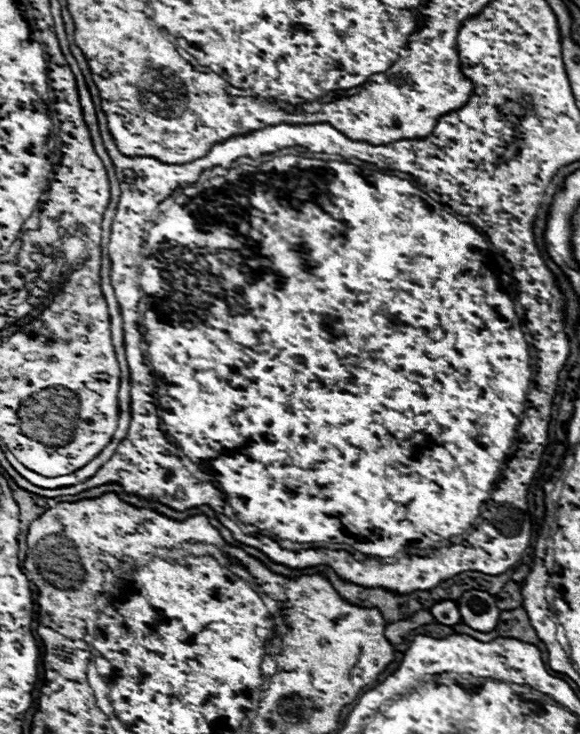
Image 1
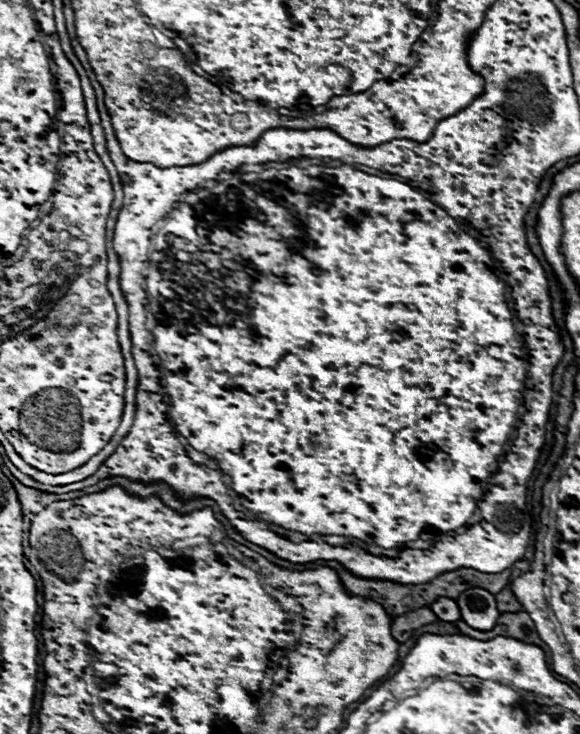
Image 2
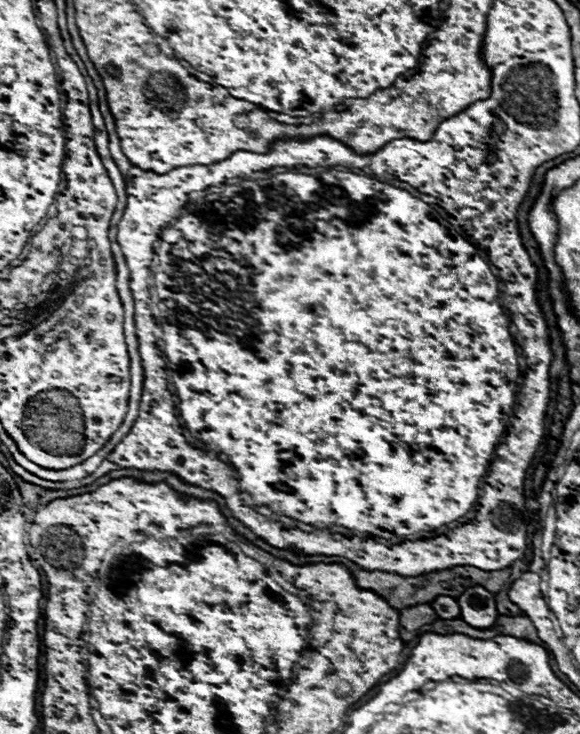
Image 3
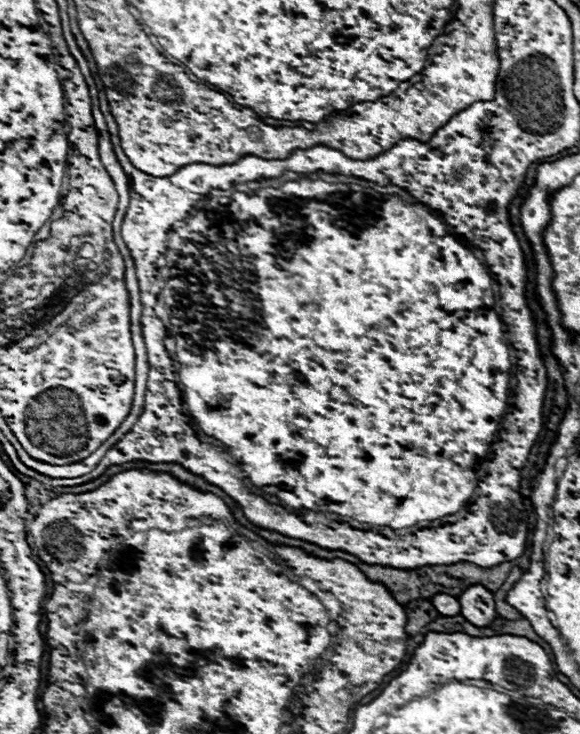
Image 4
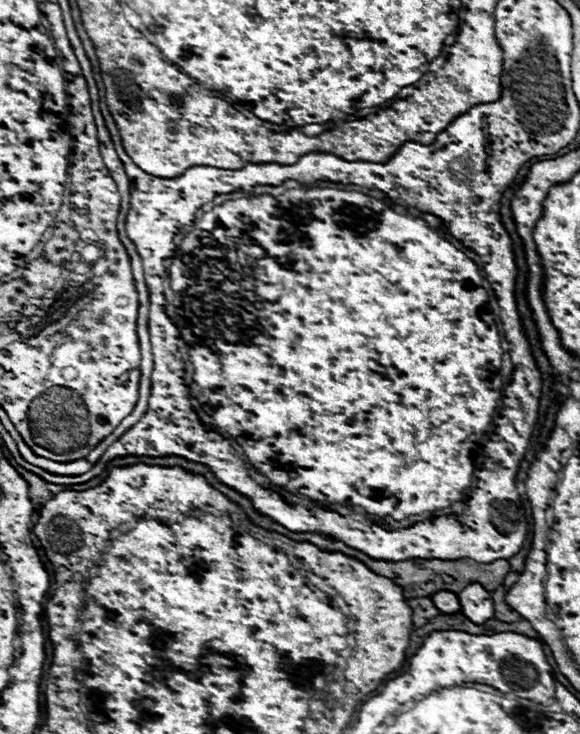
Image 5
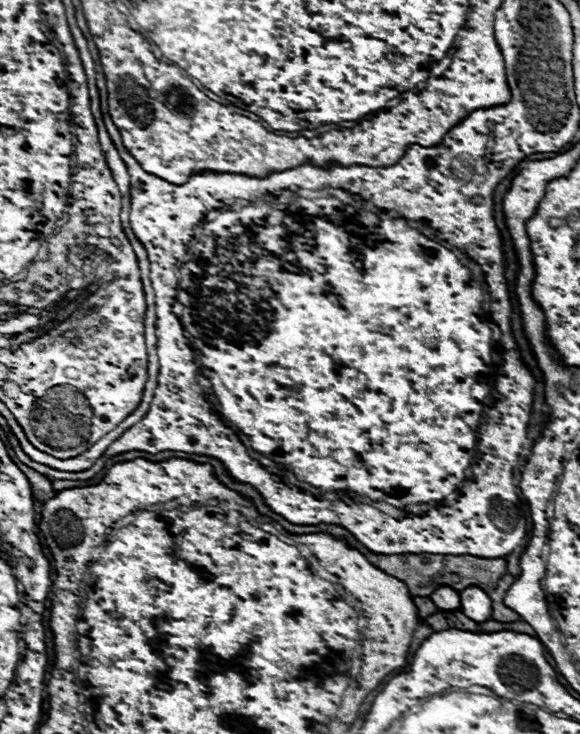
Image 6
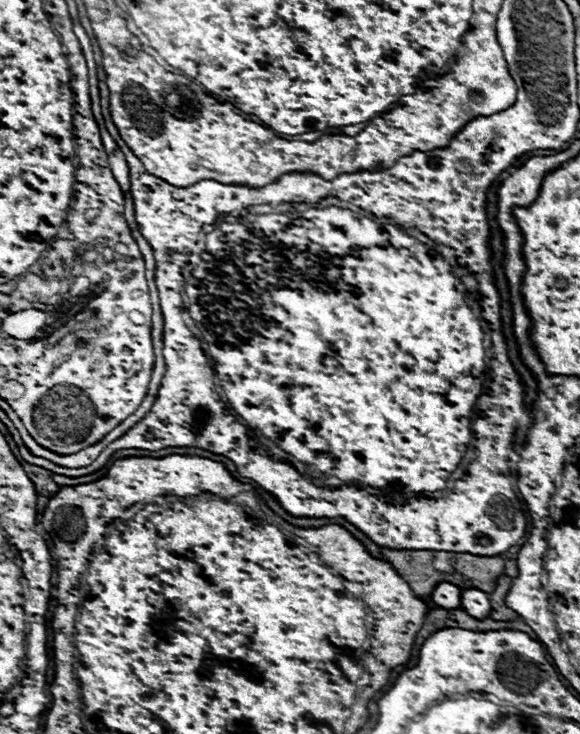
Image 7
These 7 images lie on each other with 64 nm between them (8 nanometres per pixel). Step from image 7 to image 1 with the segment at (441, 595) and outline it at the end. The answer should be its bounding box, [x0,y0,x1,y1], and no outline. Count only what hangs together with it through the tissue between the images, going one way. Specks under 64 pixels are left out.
[430,600,460,626]

